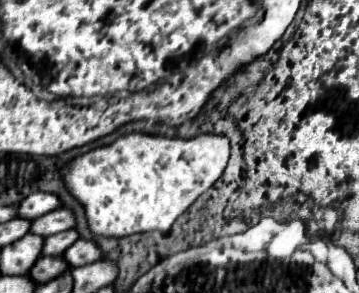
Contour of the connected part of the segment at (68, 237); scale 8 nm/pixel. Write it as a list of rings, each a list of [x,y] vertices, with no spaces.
[[[68,229],[68,231],[62,231],[62,233],[56,233],[56,235],[50,235],[46,241],[44,241],[44,249],[42,249],[42,255],[62,255],[66,251],[66,247],[70,247],[74,241],[78,239],[78,231],[76,229]]]

